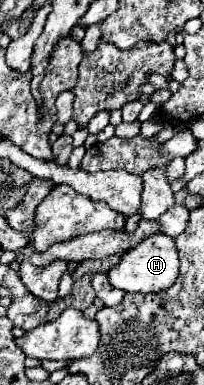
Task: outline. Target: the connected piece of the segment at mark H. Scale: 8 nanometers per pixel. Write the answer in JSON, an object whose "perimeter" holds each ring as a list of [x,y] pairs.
{"perimeter":[[[155,233],[145,237],[139,245],[129,249],[119,265],[115,265],[107,277],[109,283],[121,291],[137,291],[137,293],[161,293],[173,285],[179,273],[179,259],[177,259],[177,247],[175,241],[163,233]]]}

